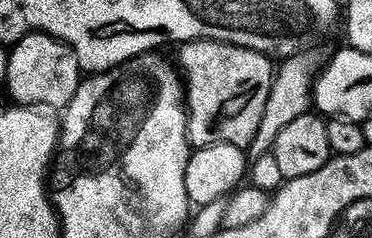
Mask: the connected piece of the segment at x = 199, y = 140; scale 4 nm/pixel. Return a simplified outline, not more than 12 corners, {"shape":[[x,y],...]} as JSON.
{"shape":[[182,43],[190,145],[248,147],[272,59]]}

